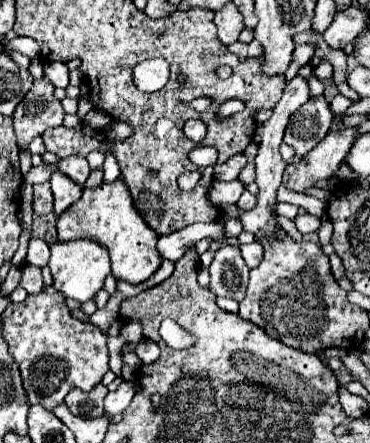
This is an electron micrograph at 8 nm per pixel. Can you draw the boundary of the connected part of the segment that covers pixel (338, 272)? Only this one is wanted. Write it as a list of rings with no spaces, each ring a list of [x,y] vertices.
[[[331,253],[331,255],[329,255],[329,261],[331,261],[331,271],[333,271],[333,277],[337,279],[337,283],[339,283],[345,291],[351,291],[353,285],[351,285],[351,281],[345,277],[345,269],[343,269],[341,257],[337,257],[335,253]]]

